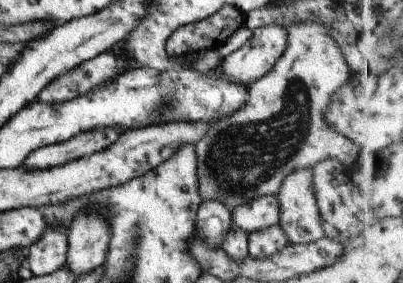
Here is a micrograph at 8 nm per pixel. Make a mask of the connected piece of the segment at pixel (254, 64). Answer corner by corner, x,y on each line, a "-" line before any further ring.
263,26
253,29
253,37
222,59
221,71
231,82
247,87
268,75
288,45
288,29

